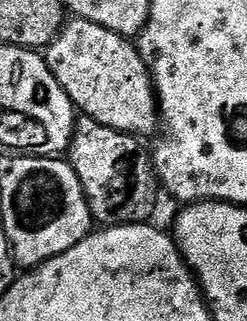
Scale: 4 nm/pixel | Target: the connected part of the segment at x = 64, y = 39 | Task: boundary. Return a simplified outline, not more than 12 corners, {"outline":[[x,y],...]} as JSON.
{"outline":[[72,17],[46,62],[77,112],[157,134],[135,42]]}

